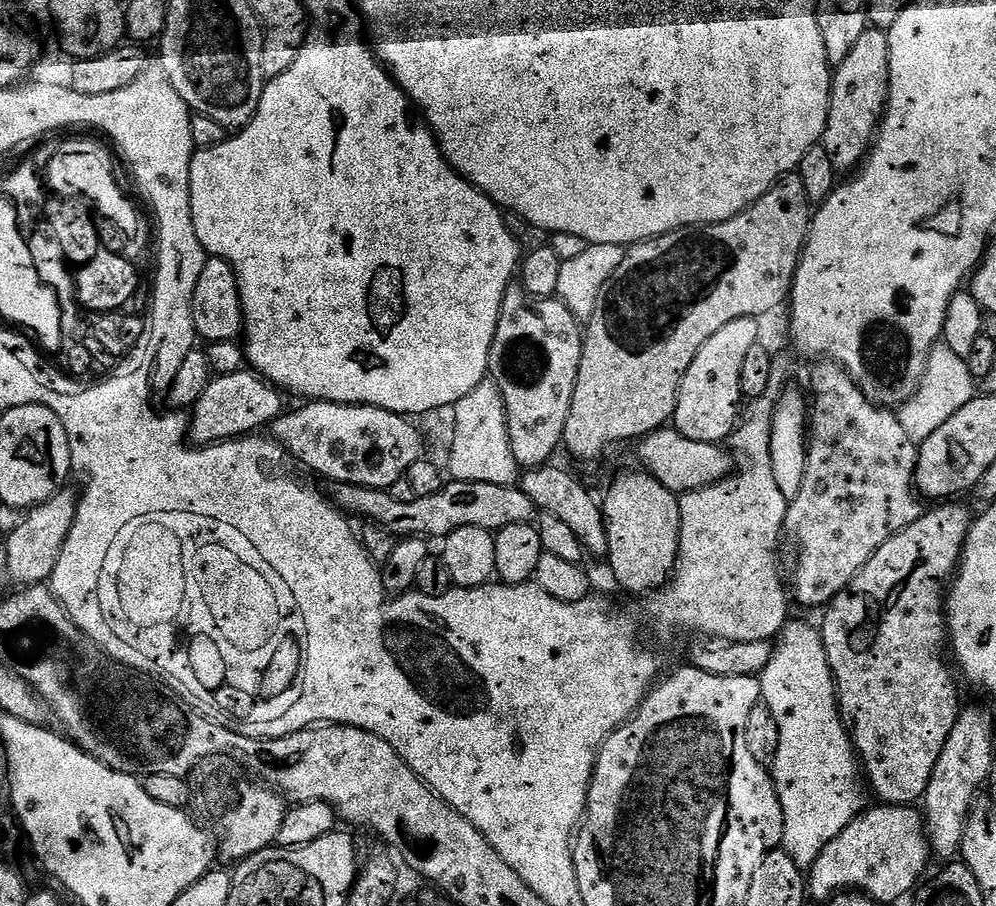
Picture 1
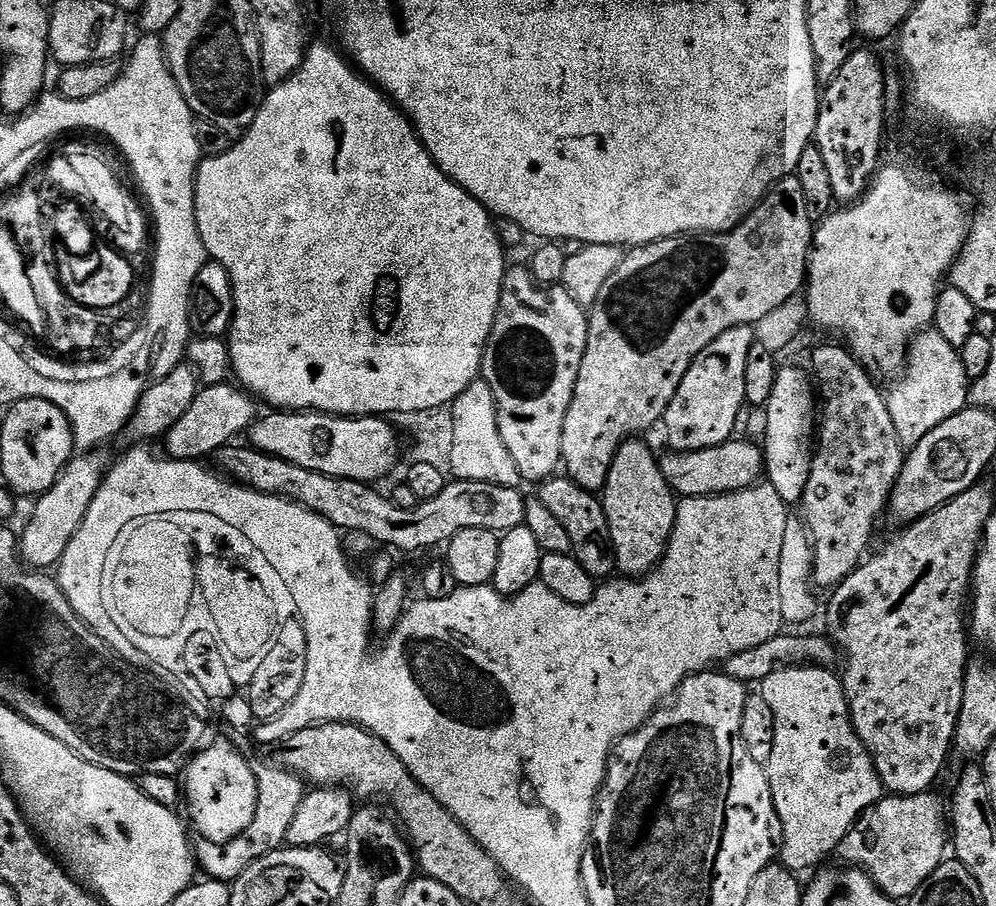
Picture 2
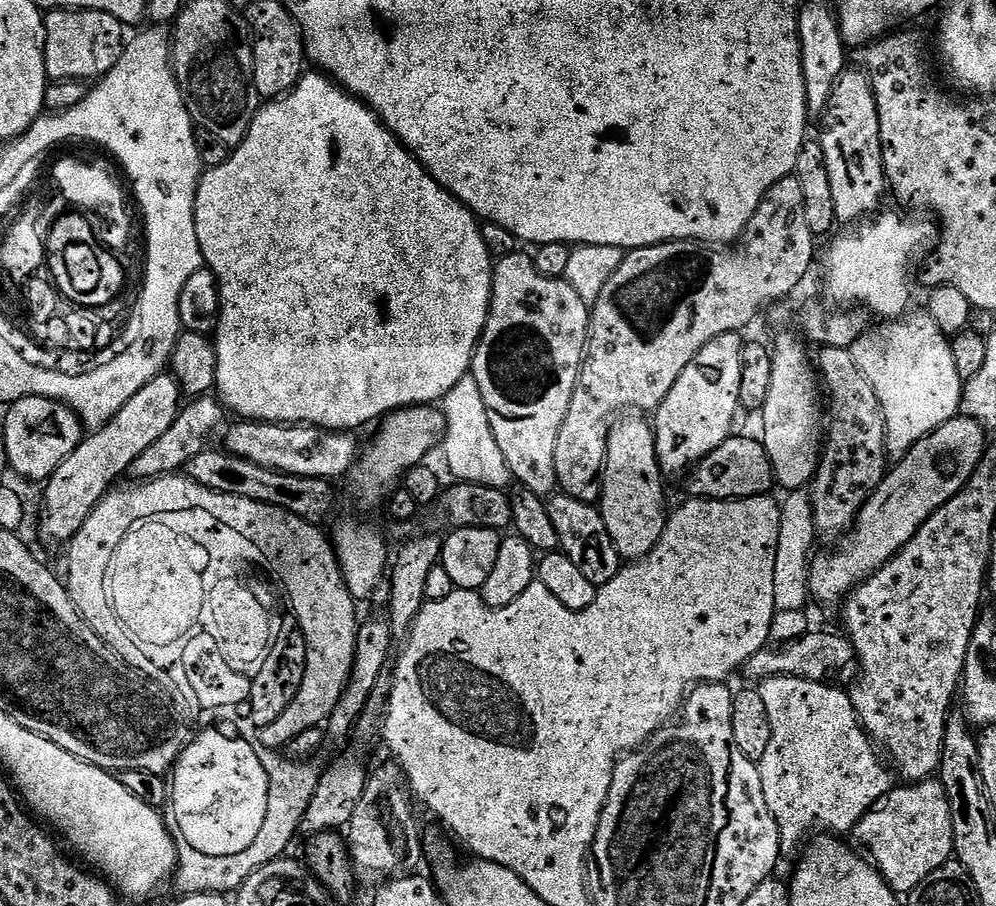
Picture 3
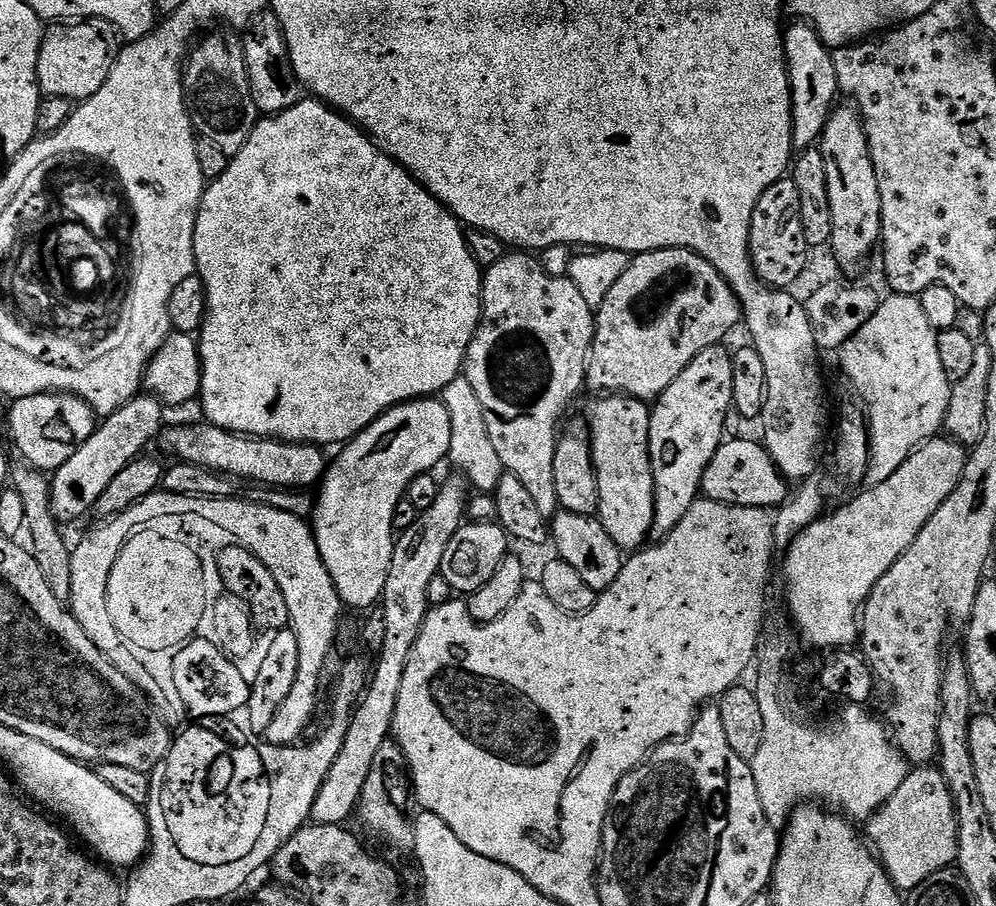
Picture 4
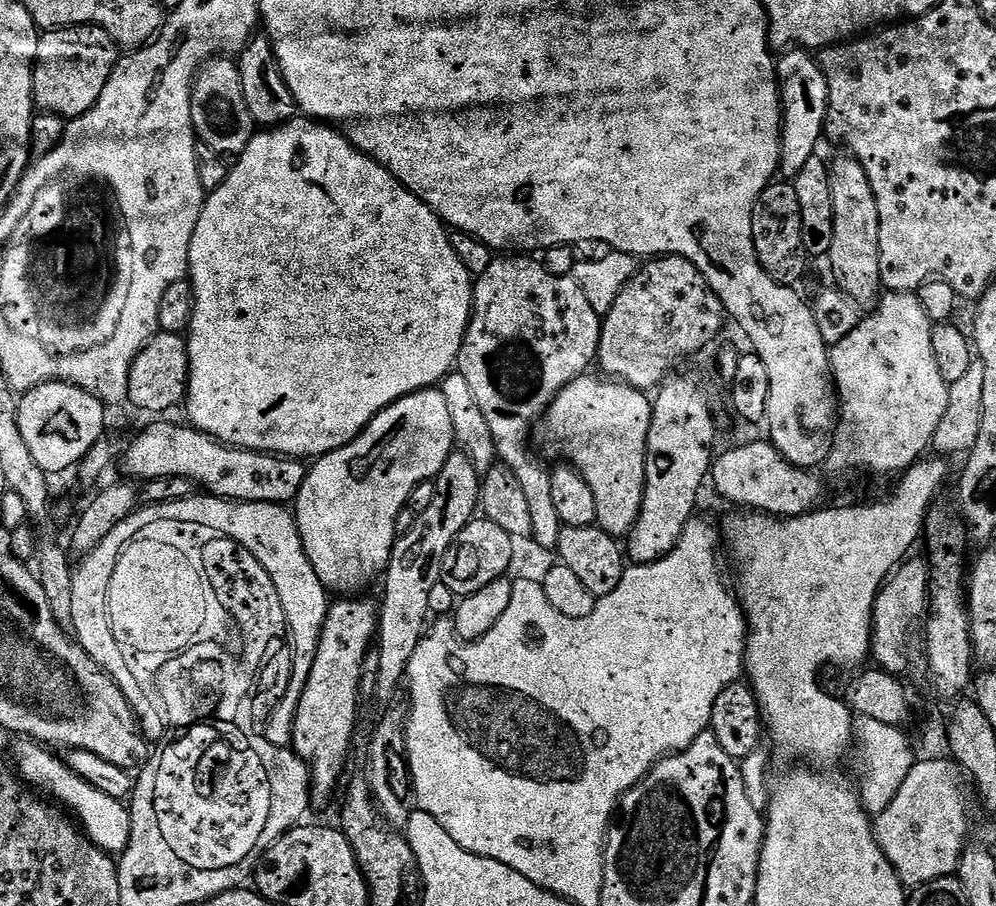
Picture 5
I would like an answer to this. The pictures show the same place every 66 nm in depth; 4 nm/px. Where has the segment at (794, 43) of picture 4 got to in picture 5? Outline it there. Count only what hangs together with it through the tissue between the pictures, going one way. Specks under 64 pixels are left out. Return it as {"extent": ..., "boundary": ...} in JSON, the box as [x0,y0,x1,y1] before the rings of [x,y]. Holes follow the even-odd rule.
{"extent":[776,50,828,178],"boundary":[[[788,50],[779,57],[776,65],[776,78],[780,81],[780,170],[779,175],[784,178],[795,178],[798,170],[810,162],[810,158],[817,155],[820,135],[825,135],[828,119],[828,79],[824,69],[820,67],[819,59],[808,50]]]}

